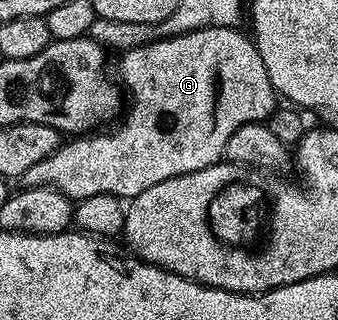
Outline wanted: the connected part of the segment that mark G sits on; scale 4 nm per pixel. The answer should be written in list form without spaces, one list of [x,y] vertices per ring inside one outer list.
[[[207,27],[124,50],[120,54],[120,84],[127,94],[127,108],[119,124],[113,127],[118,129],[110,128],[66,140],[51,155],[47,155],[47,159],[39,159],[35,167],[29,168],[20,177],[20,184],[27,189],[51,187],[67,195],[74,203],[100,193],[132,199],[147,191],[147,187],[163,183],[163,179],[216,165],[224,158],[227,139],[231,139],[239,127],[252,121],[268,122],[279,105],[279,94],[273,89],[267,67],[263,67],[263,59],[253,44],[252,36],[245,34],[244,37],[241,31],[237,27]]]

